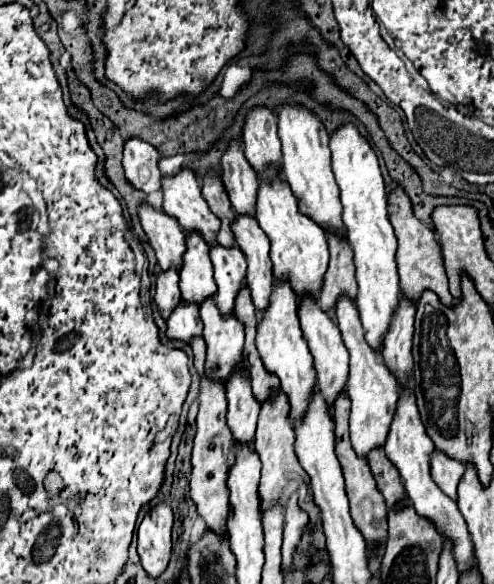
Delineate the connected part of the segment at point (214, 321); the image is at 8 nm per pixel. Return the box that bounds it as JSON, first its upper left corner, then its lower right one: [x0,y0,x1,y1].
[200,297,244,383]

